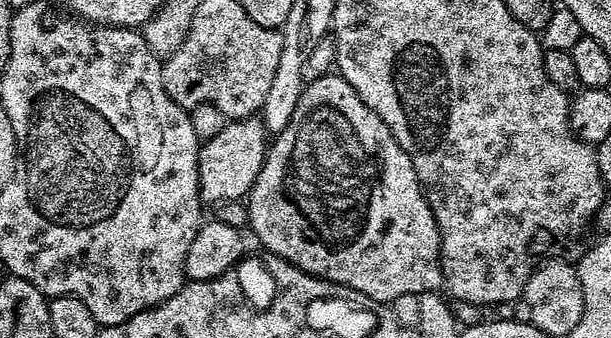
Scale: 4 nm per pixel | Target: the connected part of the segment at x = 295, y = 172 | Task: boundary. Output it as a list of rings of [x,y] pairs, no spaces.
[[[327,75],[322,78],[318,78],[316,82],[310,82],[305,84],[303,93],[300,94],[298,99],[298,107],[294,111],[292,116],[291,124],[291,133],[292,133],[292,150],[289,153],[280,153],[276,154],[276,151],[269,152],[262,171],[258,175],[258,179],[252,184],[252,191],[248,194],[246,198],[246,204],[248,206],[248,225],[250,229],[253,229],[256,232],[256,237],[273,253],[276,257],[281,257],[282,262],[294,267],[301,269],[303,273],[309,273],[312,277],[320,277],[324,281],[333,281],[336,285],[345,285],[347,289],[353,289],[358,291],[361,295],[361,298],[369,299],[372,303],[390,303],[394,299],[398,299],[398,295],[410,295],[411,293],[435,293],[437,290],[444,285],[444,272],[440,266],[440,232],[436,226],[436,220],[432,214],[432,209],[428,205],[428,200],[424,197],[424,191],[420,187],[420,180],[418,175],[414,171],[414,163],[410,163],[410,155],[406,155],[406,151],[402,151],[402,147],[398,147],[398,139],[394,139],[394,135],[390,131],[390,127],[386,127],[386,123],[382,123],[382,119],[375,111],[370,108],[366,103],[362,103],[362,99],[354,91],[354,87],[350,87],[350,83],[346,83],[343,77],[339,75]]]

